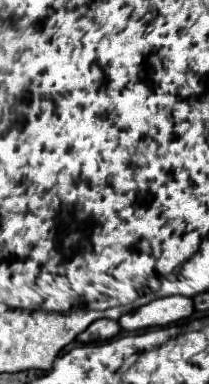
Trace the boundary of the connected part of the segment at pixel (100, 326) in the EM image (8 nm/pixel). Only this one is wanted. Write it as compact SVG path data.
M97 320L85 332L81 332L77 336L77 340L83 344L95 344L95 340L107 342L107 340L115 338L119 332L121 332L121 326L115 320Z

